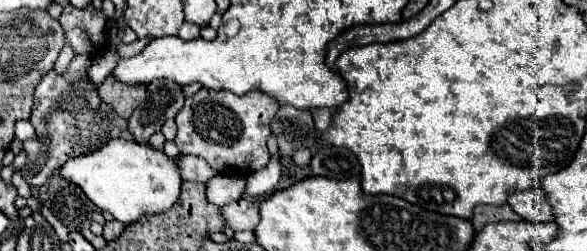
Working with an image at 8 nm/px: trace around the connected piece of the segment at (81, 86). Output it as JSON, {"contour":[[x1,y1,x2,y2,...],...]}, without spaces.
{"contour":[[55,70,45,74,35,86,31,124,35,128,35,136,31,140,25,140,27,162,21,168,31,186,45,184,49,176,59,170,61,164,65,164,69,158,95,152,113,138,131,140,127,120,121,118,111,104,99,98,97,86,89,80,89,76,83,82,69,82]]}

